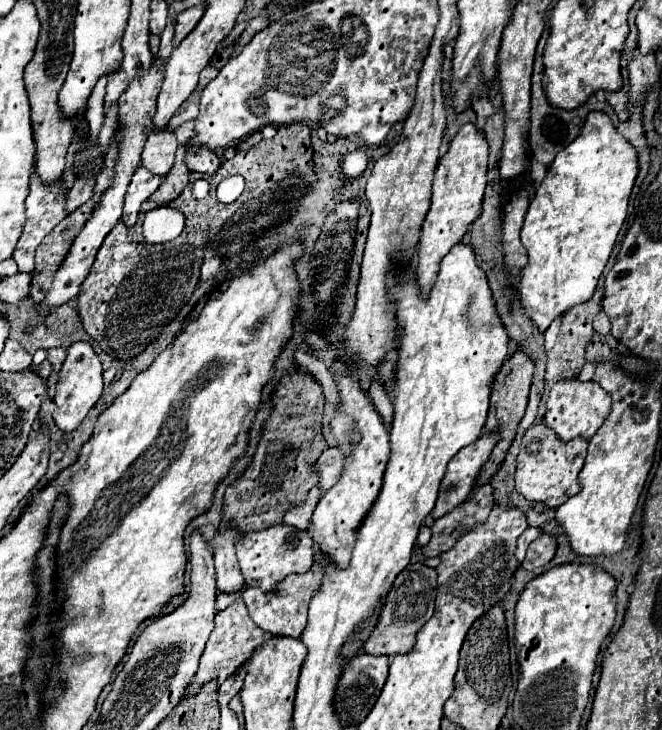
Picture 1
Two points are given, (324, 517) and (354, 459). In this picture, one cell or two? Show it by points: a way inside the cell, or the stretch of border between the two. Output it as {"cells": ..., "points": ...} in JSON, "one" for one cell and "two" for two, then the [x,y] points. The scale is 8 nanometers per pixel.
{"cells":"one","points":[[326,515]]}

